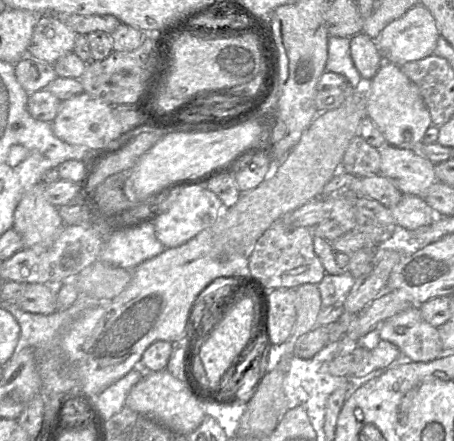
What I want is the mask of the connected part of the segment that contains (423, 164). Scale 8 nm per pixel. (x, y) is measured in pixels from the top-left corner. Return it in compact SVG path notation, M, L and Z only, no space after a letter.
M388 143L378 147L381 163L379 174L386 177L403 194L424 198L428 188L437 181L435 164L413 152L410 148L399 148Z

